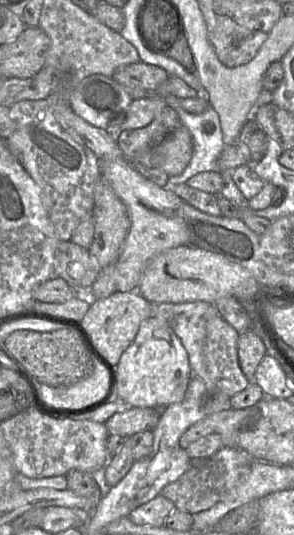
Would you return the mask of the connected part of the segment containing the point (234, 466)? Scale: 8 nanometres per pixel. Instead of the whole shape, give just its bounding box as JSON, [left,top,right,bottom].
[160,447,255,515]

